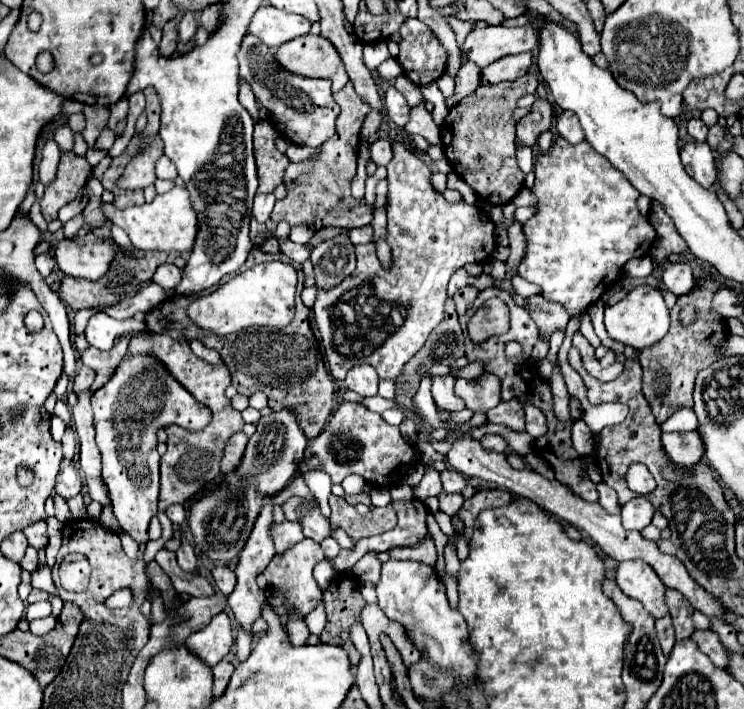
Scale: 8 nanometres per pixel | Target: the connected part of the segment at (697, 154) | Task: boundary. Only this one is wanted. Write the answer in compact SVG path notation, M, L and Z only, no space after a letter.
M690 140L680 148L680 158L686 172L704 188L712 188L716 180L716 158L706 142Z

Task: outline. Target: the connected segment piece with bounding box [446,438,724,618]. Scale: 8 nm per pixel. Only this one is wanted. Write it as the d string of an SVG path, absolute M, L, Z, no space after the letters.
M460 438L452 450L448 452L448 464L450 468L462 472L464 476L478 476L482 480L488 480L488 482L494 482L502 488L506 488L508 492L516 494L516 496L522 496L522 498L528 498L532 502L536 502L540 508L544 508L546 512L554 514L556 518L572 524L574 528L586 532L600 548L604 554L612 556L614 560L632 560L632 558L642 558L646 564L650 564L658 578L668 586L668 588L674 588L678 590L696 610L700 610L702 614L706 616L718 616L718 618L724 618L724 606L708 596L708 592L704 592L702 586L698 586L686 572L684 564L680 560L676 560L674 556L668 556L668 554L662 554L656 546L656 542L652 540L646 540L640 532L636 530L624 530L622 528L622 522L620 522L620 516L610 516L602 510L600 504L590 504L590 502L584 502L582 498L574 496L564 484L558 484L558 480L548 480L544 476L540 476L538 472L530 470L530 468L524 468L524 470L514 470L508 462L506 462L506 456L504 454L496 454L496 452L486 452L478 440L472 440L472 438Z

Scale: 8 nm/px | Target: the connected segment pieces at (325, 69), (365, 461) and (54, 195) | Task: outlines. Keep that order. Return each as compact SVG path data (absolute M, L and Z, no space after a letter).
M304 34L284 42L276 52L276 62L296 76L330 78L334 82L334 92L348 82L348 74L338 52L324 36Z
M342 402L332 414L328 426L316 440L310 440L300 470L320 468L332 476L334 484L340 484L348 474L360 474L368 484L378 488L388 488L402 480L416 460L414 446L406 444L396 426L384 422L376 412L370 412L364 404Z
M72 150L60 154L56 178L46 186L44 198L40 202L46 222L52 222L58 216L58 210L76 198L80 188L86 184L90 172L92 166L88 164L86 156L78 156Z

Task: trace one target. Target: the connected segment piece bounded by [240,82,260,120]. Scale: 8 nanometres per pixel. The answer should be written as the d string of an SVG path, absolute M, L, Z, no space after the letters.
M240 82L240 104L256 118L258 118L258 108L256 108L256 98L254 98L254 92L252 88L248 88L248 82Z

